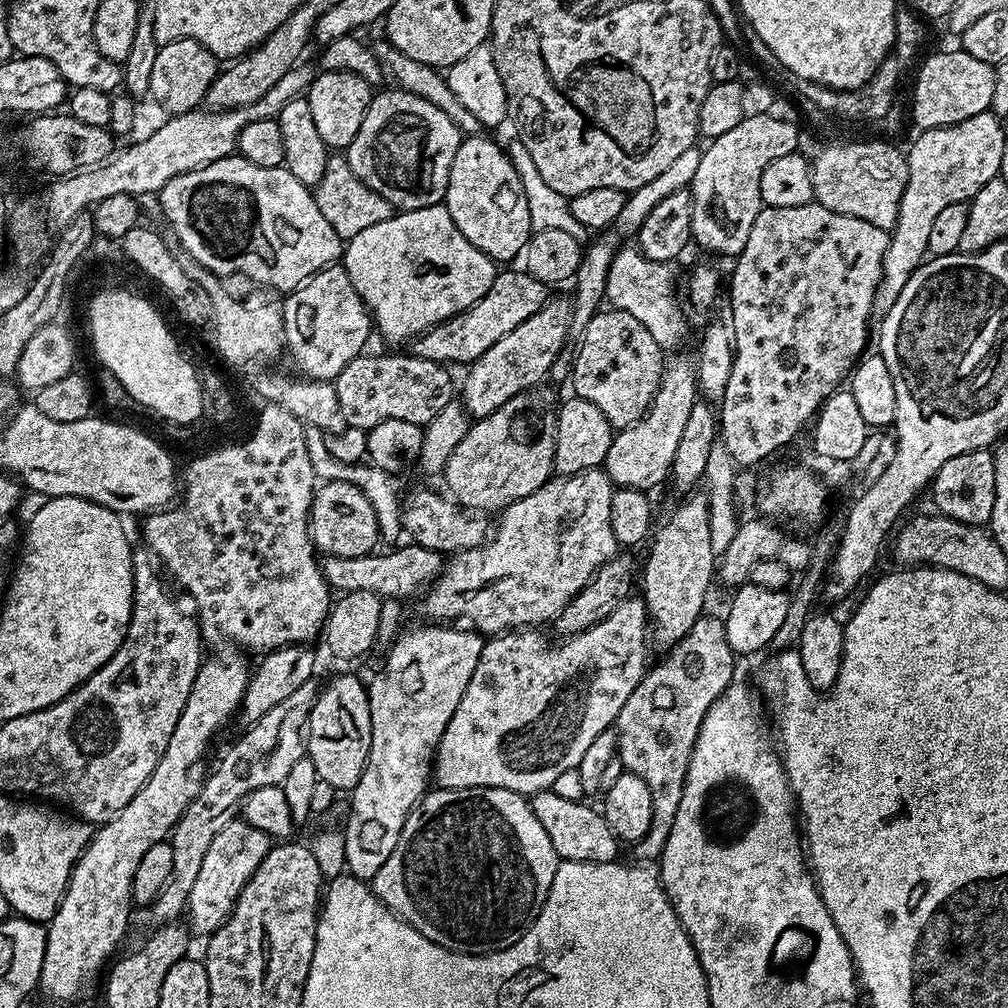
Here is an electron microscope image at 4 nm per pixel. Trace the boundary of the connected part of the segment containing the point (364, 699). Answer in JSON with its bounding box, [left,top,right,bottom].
[306,674,372,790]

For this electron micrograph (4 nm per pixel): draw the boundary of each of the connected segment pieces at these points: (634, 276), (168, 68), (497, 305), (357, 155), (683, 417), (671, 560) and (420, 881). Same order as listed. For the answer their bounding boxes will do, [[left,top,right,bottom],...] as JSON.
[[607,247,688,350],[150,36,222,114],[410,270,550,366],[346,90,462,209],[602,360,698,490],[642,494,718,649],[374,787,561,954]]

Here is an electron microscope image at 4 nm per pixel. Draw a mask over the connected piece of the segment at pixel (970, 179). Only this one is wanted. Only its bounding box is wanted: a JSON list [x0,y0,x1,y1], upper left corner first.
[877,110,1006,306]

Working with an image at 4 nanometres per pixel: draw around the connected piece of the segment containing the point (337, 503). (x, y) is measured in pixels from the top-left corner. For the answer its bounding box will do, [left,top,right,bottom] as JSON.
[308,480,382,558]

